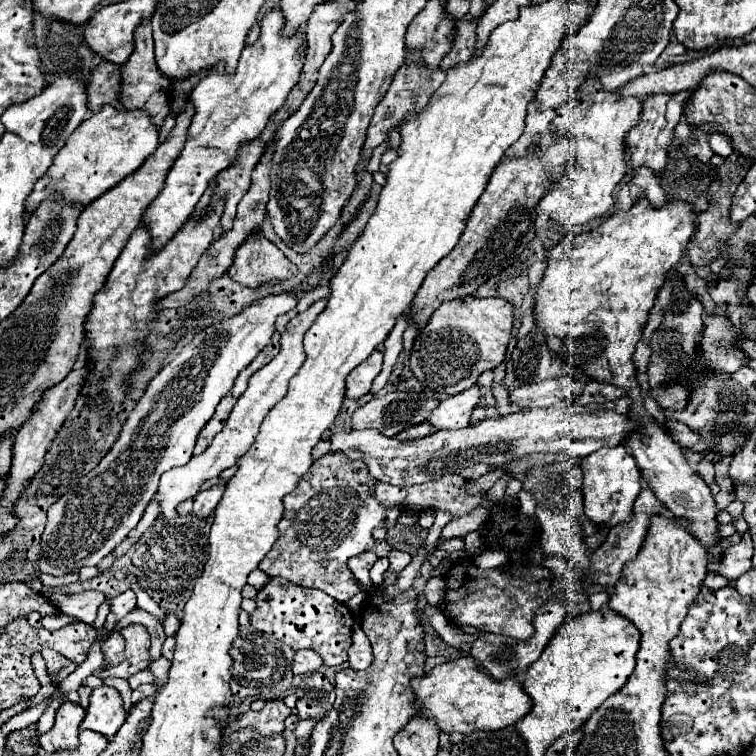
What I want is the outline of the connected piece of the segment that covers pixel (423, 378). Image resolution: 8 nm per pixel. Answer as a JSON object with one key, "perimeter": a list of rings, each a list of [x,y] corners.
{"perimeter":[[[489,297],[489,299],[469,299],[467,301],[445,301],[429,319],[425,327],[419,329],[413,349],[411,349],[411,371],[413,375],[421,381],[431,391],[445,393],[445,395],[457,395],[461,391],[467,391],[473,387],[479,379],[479,375],[487,369],[495,369],[497,365],[503,363],[505,351],[511,339],[511,329],[513,329],[513,305],[505,299],[499,297]]]}

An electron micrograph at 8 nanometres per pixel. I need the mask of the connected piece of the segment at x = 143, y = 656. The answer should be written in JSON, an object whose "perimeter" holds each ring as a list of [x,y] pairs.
{"perimeter":[[[127,625],[123,631],[125,637],[125,661],[121,661],[117,667],[111,667],[107,671],[101,673],[101,679],[105,677],[121,677],[121,679],[129,679],[131,675],[135,675],[137,671],[143,671],[149,667],[149,633],[143,625]]]}

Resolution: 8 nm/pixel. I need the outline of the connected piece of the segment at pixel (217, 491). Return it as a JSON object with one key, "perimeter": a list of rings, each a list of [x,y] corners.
{"perimeter":[[[219,483],[219,485],[213,485],[205,491],[199,491],[195,495],[195,505],[193,505],[193,513],[197,513],[199,517],[207,517],[209,513],[213,513],[213,509],[217,507],[221,495],[225,491],[225,485]]]}

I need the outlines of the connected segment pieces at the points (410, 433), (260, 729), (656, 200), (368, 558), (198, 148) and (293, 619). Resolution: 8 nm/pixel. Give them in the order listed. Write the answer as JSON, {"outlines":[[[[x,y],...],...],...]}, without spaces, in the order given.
{"outlines":[[[[421,423],[421,425],[415,425],[415,427],[409,427],[409,429],[401,431],[397,437],[399,437],[401,441],[411,441],[411,439],[421,439],[421,437],[427,437],[429,433],[431,433],[431,425]]],[[[271,699],[265,703],[261,711],[247,711],[239,717],[237,723],[231,723],[231,729],[253,727],[257,733],[269,737],[275,733],[283,733],[283,721],[291,715],[291,709],[283,703],[283,699]]],[[[657,179],[657,183],[651,183],[651,185],[645,189],[645,193],[647,193],[647,199],[651,201],[653,207],[661,207],[661,205],[667,201],[667,195],[665,195],[665,191],[661,189],[659,179]]],[[[365,551],[361,555],[355,555],[347,561],[347,567],[349,571],[359,577],[363,581],[363,591],[369,591],[371,587],[371,579],[369,579],[369,569],[373,567],[373,563],[377,561],[377,555],[373,551]]],[[[279,9],[267,11],[261,19],[261,37],[255,45],[247,45],[239,57],[237,71],[233,77],[227,77],[223,63],[217,65],[207,77],[193,89],[189,101],[195,107],[195,115],[187,129],[187,141],[177,157],[177,163],[169,169],[163,189],[151,201],[143,213],[143,225],[149,231],[151,245],[149,253],[161,251],[169,243],[181,225],[193,213],[199,197],[205,193],[209,183],[237,159],[237,151],[243,143],[257,139],[269,117],[283,107],[287,93],[299,81],[305,57],[297,51],[305,47],[305,41],[299,35],[283,37],[283,15]]],[[[273,577],[257,593],[257,609],[251,613],[251,625],[263,633],[275,635],[279,641],[287,643],[295,651],[313,649],[317,651],[325,665],[343,665],[347,661],[347,649],[351,647],[351,609],[335,601],[319,589],[297,587],[287,579]]]]}

